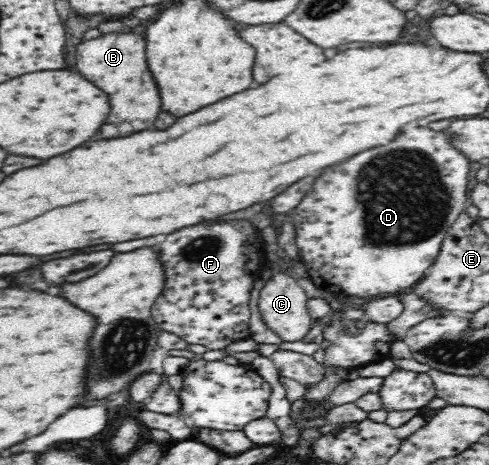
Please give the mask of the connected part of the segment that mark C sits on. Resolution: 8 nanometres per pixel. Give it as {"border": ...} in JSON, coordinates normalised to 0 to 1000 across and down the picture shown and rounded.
{"border":[[[571,576],[532,626],[528,643],[530,671],[538,695],[566,718],[577,733],[607,735],[638,708],[644,686],[630,673],[630,630],[609,611],[611,600],[595,585],[577,585]]]}

